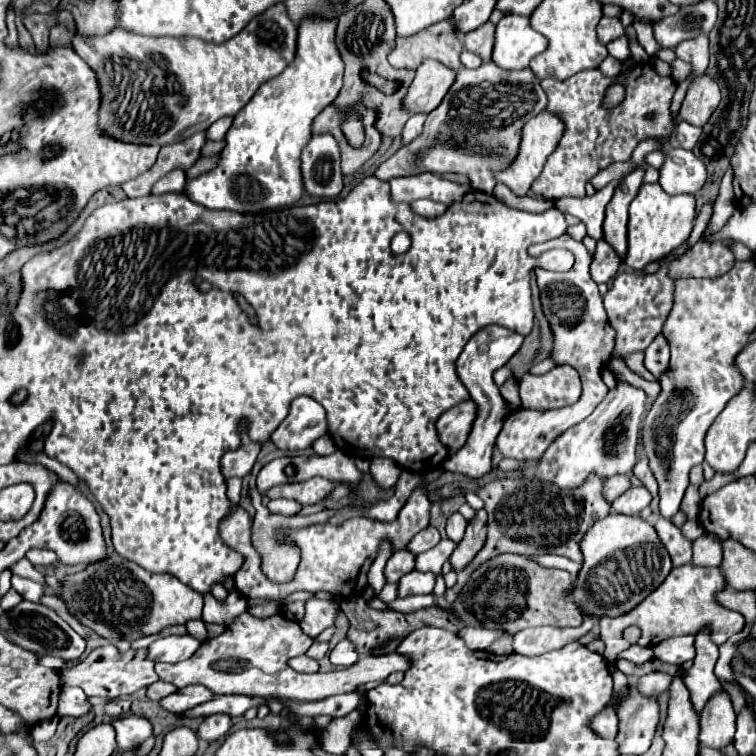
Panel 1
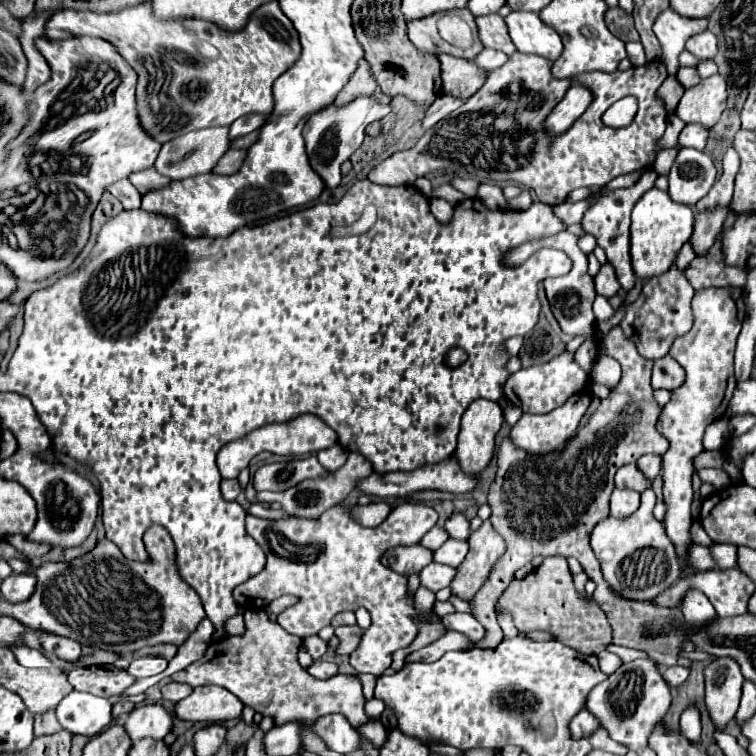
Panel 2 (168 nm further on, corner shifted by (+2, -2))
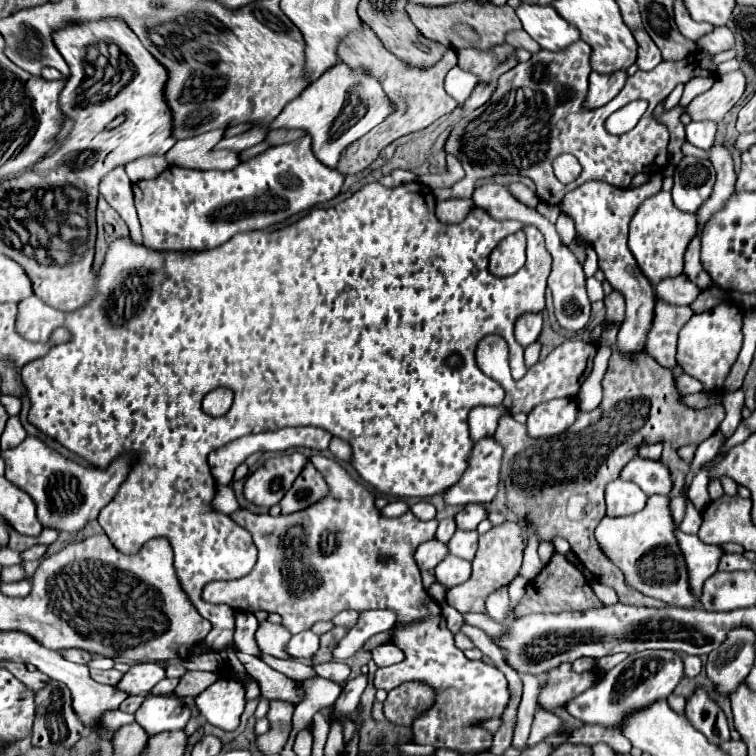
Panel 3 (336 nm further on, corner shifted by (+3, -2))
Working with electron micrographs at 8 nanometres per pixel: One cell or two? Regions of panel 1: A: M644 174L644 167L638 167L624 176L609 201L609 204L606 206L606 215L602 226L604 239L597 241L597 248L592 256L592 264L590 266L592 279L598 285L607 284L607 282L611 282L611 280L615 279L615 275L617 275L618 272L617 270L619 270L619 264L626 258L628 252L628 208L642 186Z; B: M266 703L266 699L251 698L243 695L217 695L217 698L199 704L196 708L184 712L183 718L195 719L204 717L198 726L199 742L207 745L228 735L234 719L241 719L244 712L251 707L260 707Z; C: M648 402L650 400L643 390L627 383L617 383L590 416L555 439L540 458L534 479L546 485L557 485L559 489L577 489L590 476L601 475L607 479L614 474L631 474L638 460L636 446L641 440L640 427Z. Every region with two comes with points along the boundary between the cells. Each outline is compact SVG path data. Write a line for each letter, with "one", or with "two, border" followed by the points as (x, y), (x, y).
A: two, border (603, 239), (613, 249), (622, 260)
B: two, border (204, 717), (212, 713), (227, 713), (234, 718)
C: one

